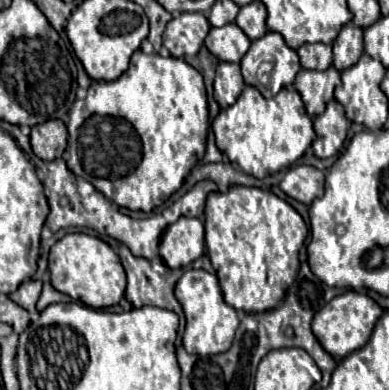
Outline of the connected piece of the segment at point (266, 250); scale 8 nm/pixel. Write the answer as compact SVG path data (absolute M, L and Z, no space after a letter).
M231 186L227 192L211 192L207 196L205 204L205 246L206 254L211 258L211 264L219 276L219 284L221 284L221 290L223 290L223 298L229 306L233 306L235 310L243 310L243 312L265 312L265 310L271 310L275 308L283 296L285 296L285 290L287 290L287 284L293 282L293 278L297 276L297 270L299 270L299 250L307 238L309 230L301 218L301 214L285 200L281 200L279 196L275 196L273 192L265 190L265 188L249 188L249 186Z

